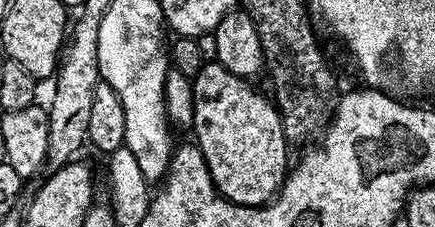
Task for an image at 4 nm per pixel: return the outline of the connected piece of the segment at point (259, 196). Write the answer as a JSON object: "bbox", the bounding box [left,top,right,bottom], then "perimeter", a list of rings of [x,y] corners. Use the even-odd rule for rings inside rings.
{"bbox":[191,63,291,205],"perimeter":[[[216,63],[203,64],[192,83],[195,119],[191,133],[197,136],[197,145],[209,164],[208,180],[226,201],[268,205],[285,184],[291,165],[285,123],[276,104],[253,86],[256,84]]]}

